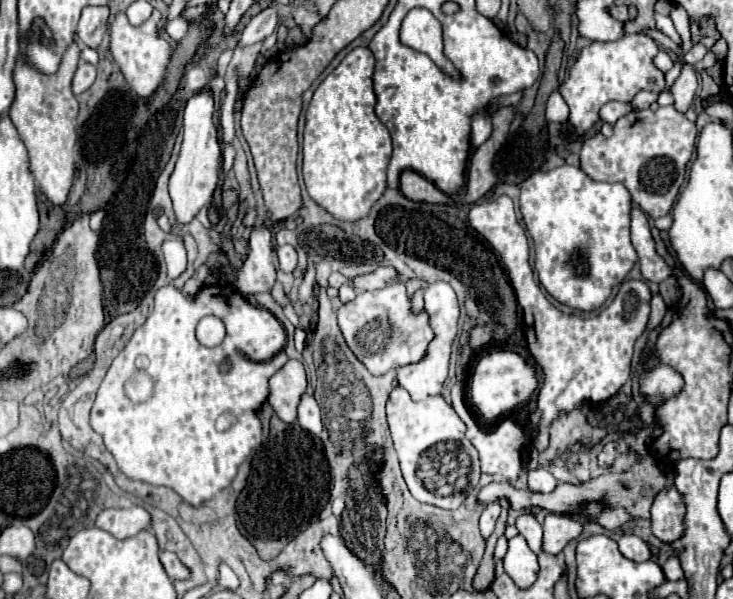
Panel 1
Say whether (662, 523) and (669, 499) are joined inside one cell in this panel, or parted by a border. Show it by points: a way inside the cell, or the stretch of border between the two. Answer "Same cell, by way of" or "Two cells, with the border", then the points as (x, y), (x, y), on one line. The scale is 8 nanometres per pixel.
Same cell, by way of (659, 511)

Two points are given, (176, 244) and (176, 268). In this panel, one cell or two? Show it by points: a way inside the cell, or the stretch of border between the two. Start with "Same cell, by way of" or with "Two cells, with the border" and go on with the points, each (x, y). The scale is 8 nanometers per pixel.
Same cell, by way of (176, 256)

